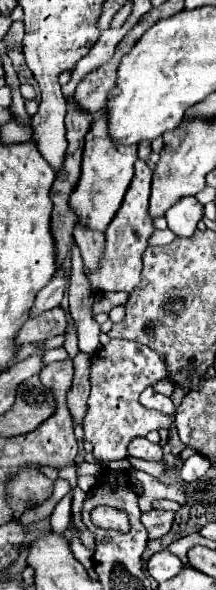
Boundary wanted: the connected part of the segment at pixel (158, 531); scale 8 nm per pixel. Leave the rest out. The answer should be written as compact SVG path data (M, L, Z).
M152 509L150 512L144 512L144 514L142 514L142 524L146 526L150 540L162 538L164 534L168 534L174 519L175 512L173 511L160 511Z

